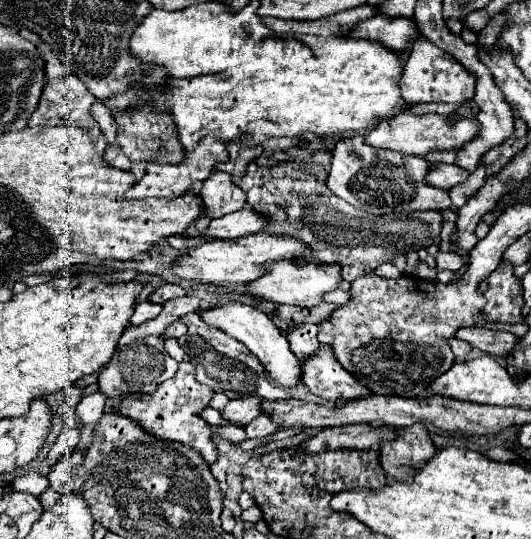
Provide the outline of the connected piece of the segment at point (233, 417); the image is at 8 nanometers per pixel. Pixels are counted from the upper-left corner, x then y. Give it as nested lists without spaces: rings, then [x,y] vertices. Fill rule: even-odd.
[[[241,396],[231,400],[225,410],[223,410],[223,418],[229,422],[237,422],[237,424],[247,424],[251,420],[255,420],[257,416],[263,414],[263,406],[261,406],[261,398],[251,398],[251,396]]]

